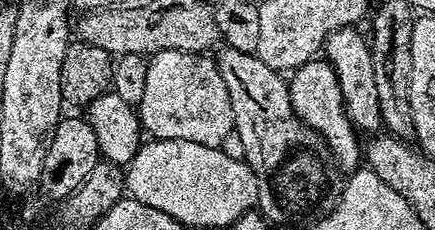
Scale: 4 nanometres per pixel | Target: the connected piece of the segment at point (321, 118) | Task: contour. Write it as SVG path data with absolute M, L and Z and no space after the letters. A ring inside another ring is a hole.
M313 59L307 61L291 74L288 81L288 94L294 111L309 127L320 133L336 160L341 170L352 171L362 161L362 141L359 141L358 130L349 119L344 108L342 87L338 81L338 75L332 66L324 59Z

